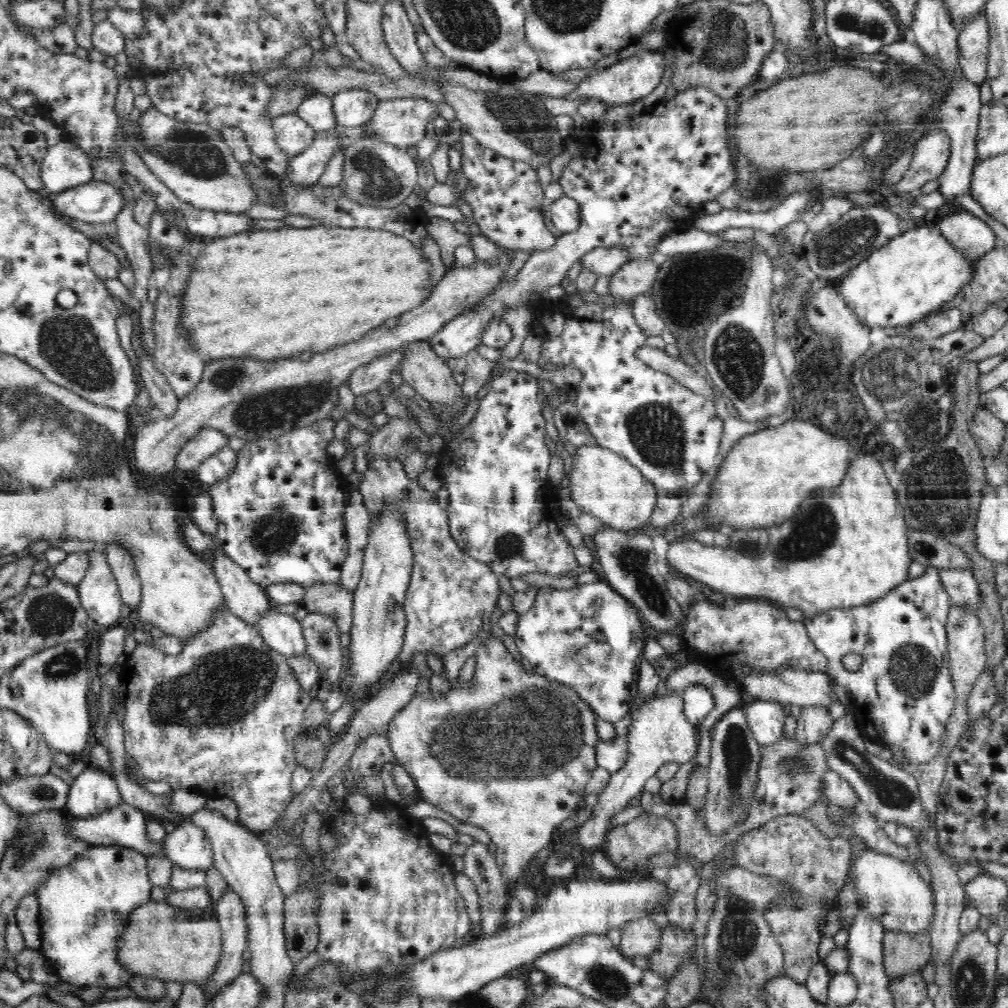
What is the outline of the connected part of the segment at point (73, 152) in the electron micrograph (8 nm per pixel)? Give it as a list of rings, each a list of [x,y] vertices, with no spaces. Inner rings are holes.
[[[70,137],[49,145],[41,166],[41,179],[50,193],[64,192],[93,180],[92,158]]]

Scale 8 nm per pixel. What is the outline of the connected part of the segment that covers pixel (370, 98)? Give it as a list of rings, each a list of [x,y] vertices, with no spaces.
[[[348,89],[333,97],[333,112],[340,126],[361,126],[372,119],[379,98],[368,90]]]

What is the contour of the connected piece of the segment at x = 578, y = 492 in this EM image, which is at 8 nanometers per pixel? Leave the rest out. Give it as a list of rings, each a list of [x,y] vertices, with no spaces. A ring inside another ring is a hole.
[[[580,446],[573,456],[574,469],[570,472],[572,501],[580,507],[583,514],[590,514],[620,531],[645,529],[650,523],[656,506],[656,497],[660,495],[654,487],[627,459],[612,450],[597,446]]]

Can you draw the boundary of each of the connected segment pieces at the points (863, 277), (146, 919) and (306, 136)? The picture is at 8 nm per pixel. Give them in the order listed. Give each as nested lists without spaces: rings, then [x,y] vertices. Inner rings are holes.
[[[917,226],[914,230],[902,230],[882,248],[872,251],[867,260],[844,274],[836,288],[844,303],[864,325],[884,329],[910,326],[945,304],[950,305],[960,288],[972,280],[977,264],[978,261],[971,262],[962,249],[956,249],[939,227]]]
[[[148,901],[134,909],[127,918],[124,934],[118,946],[118,960],[132,975],[145,975],[155,977],[160,981],[178,981],[194,983],[206,990],[205,984],[216,974],[220,956],[222,956],[222,932],[217,916],[212,918],[188,918],[188,914],[180,914],[181,909],[170,906],[164,901]]]
[[[296,113],[276,118],[272,126],[278,146],[290,158],[304,152],[314,142],[316,130]]]

